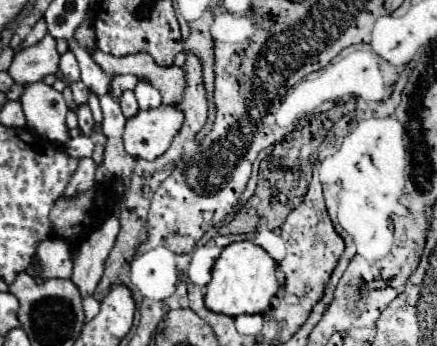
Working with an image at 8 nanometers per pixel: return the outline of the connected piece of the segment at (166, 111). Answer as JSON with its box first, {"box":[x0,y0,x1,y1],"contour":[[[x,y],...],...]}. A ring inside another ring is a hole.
{"box":[124,104,184,160],"contour":[[[162,104],[156,110],[138,112],[138,116],[126,122],[124,148],[134,158],[154,160],[170,148],[182,124],[184,116],[178,106]]]}

